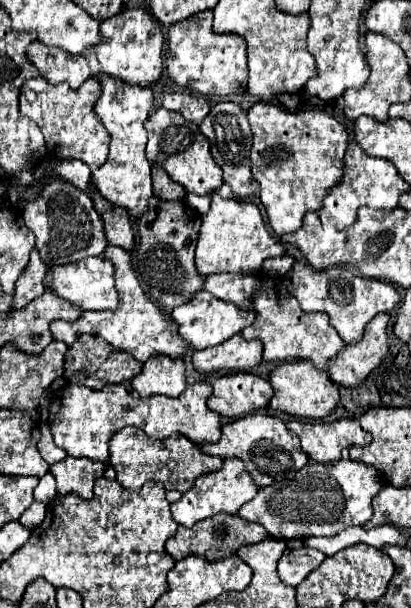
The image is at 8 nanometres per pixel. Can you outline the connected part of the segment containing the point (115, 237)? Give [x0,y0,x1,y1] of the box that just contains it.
[93,191,133,249]

